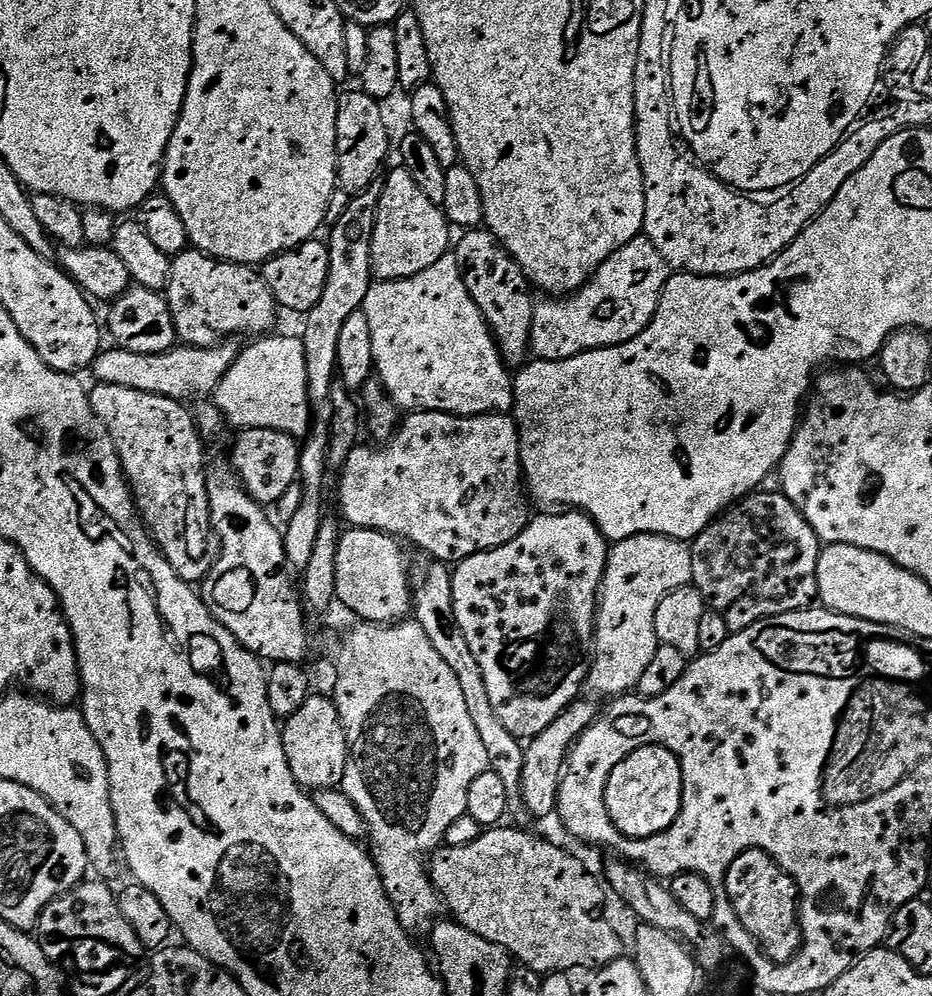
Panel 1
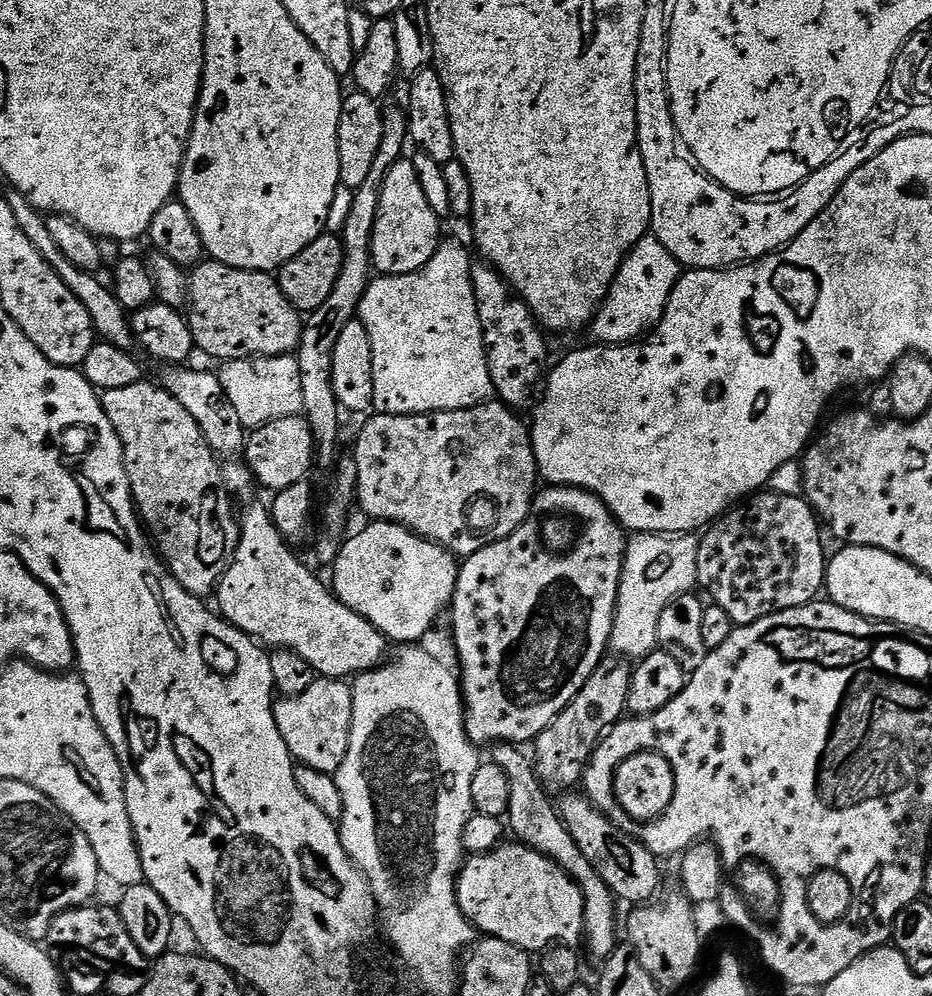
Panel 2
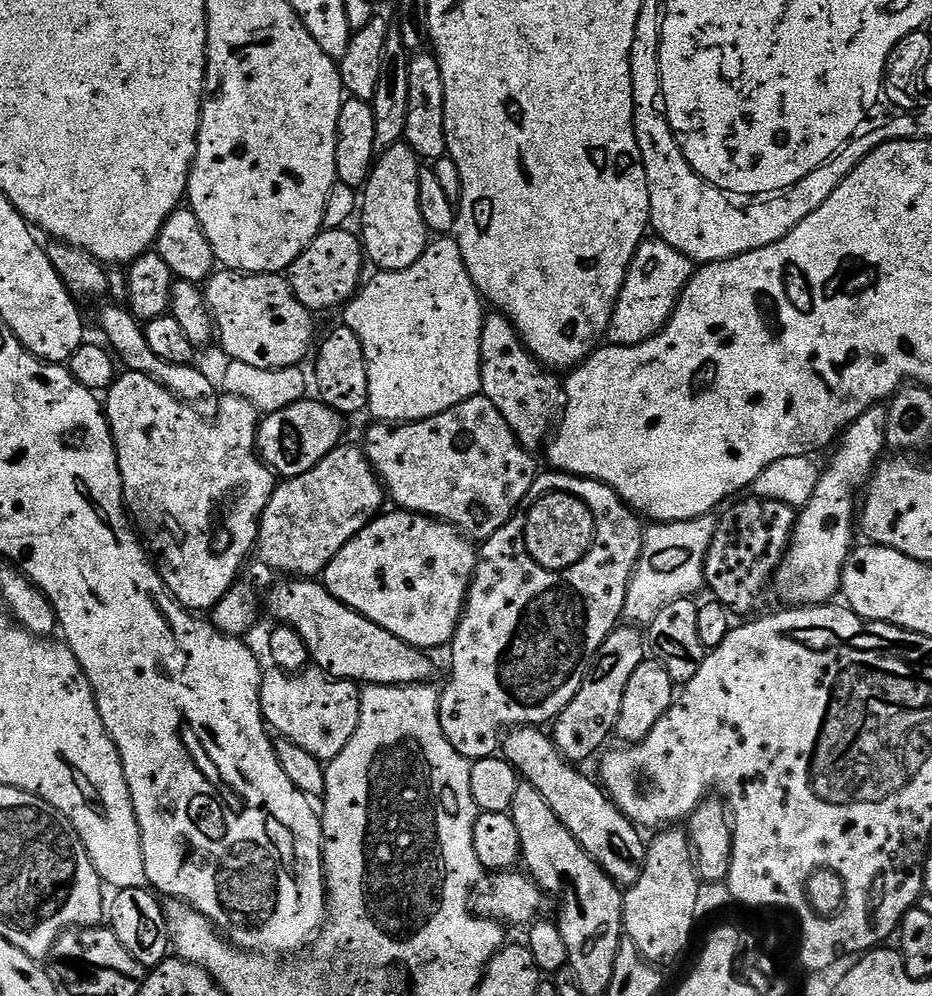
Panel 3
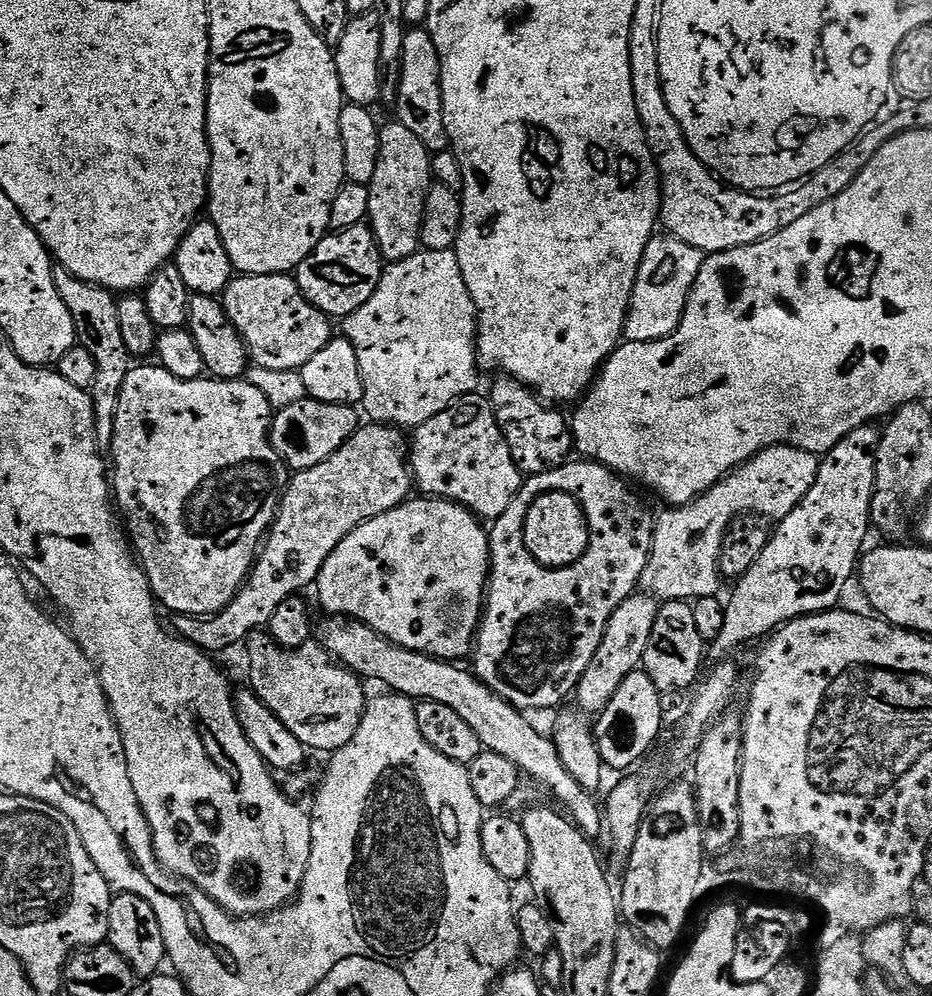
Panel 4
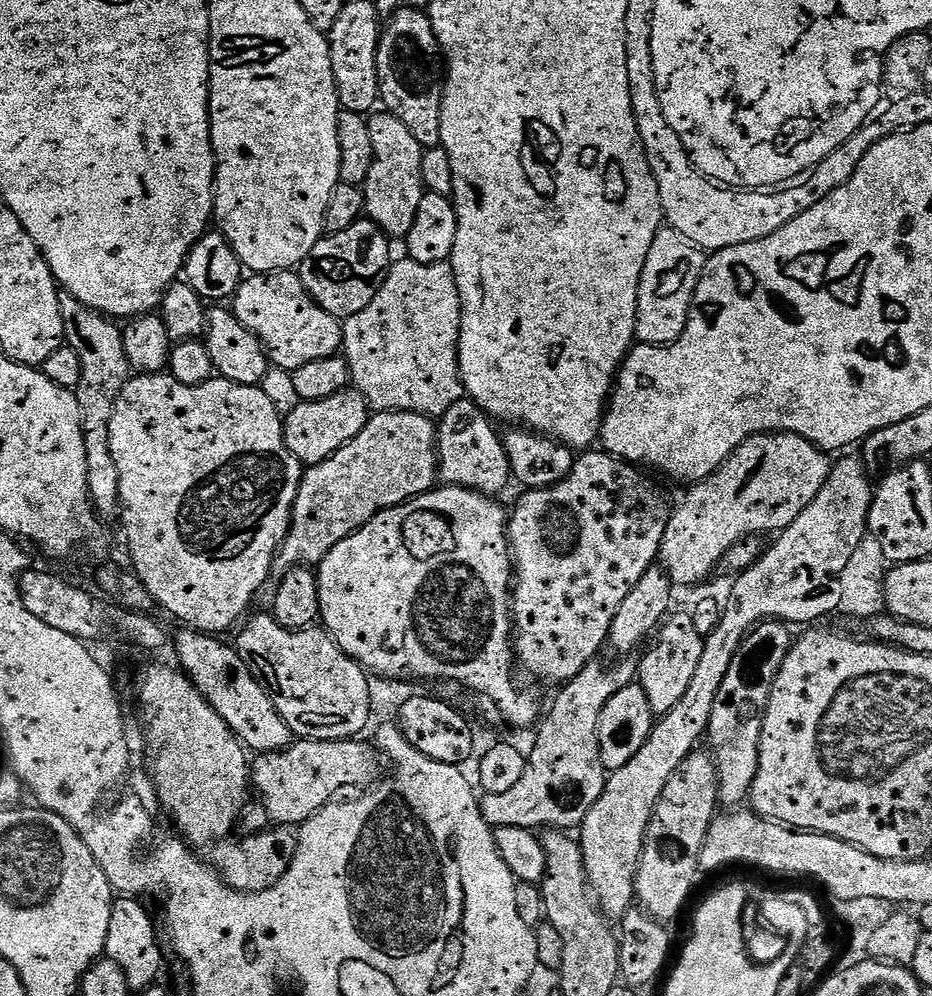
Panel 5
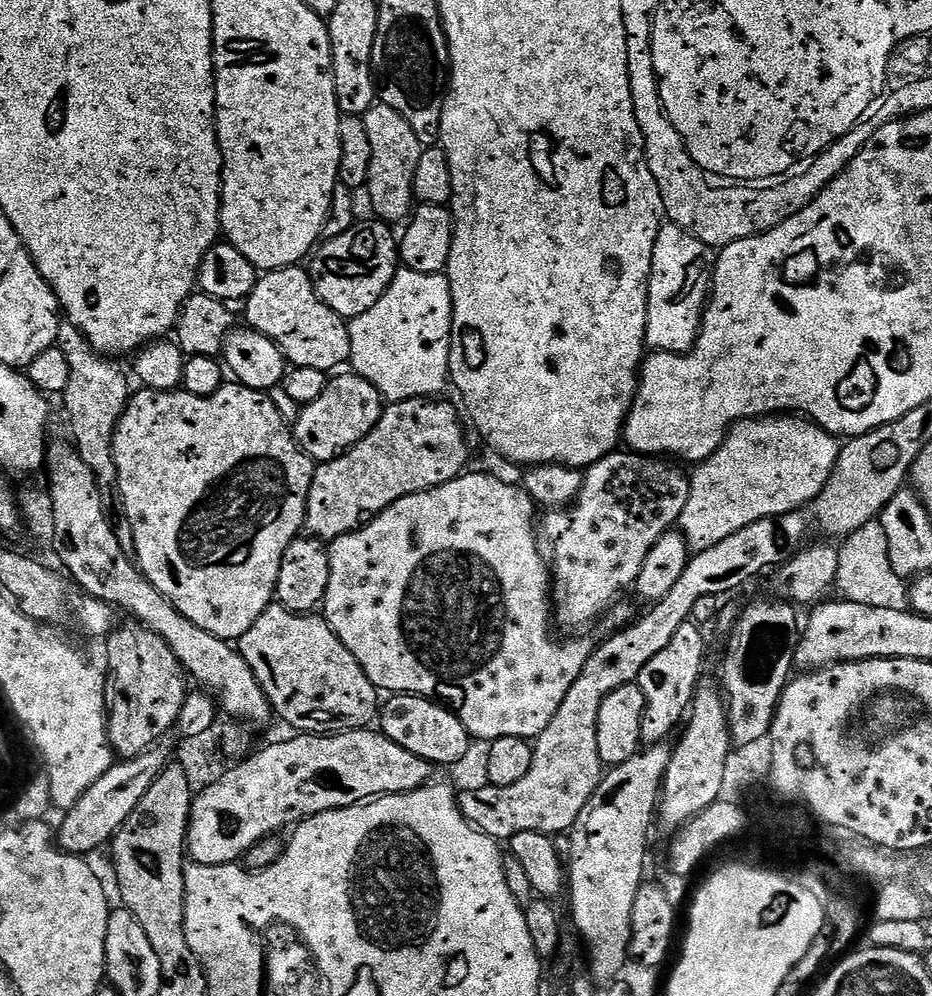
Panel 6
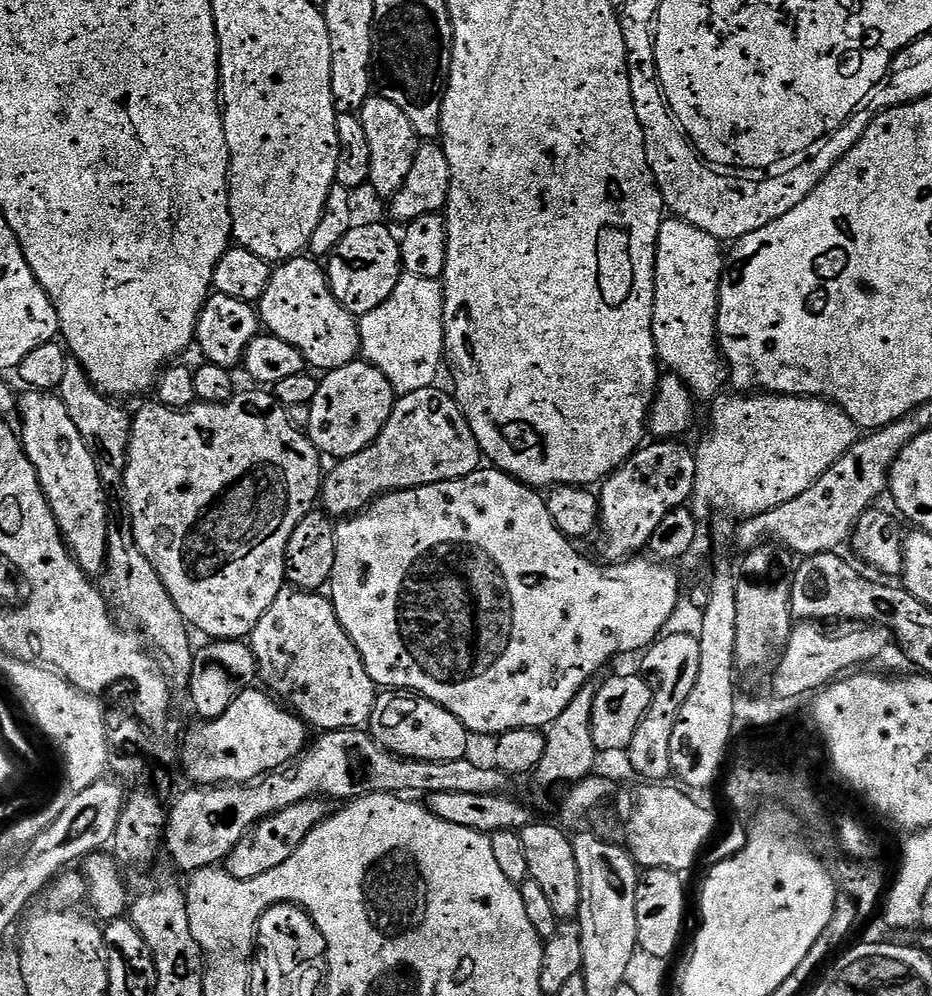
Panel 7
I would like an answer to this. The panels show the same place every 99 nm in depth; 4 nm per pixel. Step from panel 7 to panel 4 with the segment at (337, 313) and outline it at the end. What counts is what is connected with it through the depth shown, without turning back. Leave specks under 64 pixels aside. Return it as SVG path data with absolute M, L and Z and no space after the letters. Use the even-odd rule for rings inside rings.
M237 275L222 294L224 313L248 348L251 363L266 370L296 372L334 338L333 321L300 293L291 275Z

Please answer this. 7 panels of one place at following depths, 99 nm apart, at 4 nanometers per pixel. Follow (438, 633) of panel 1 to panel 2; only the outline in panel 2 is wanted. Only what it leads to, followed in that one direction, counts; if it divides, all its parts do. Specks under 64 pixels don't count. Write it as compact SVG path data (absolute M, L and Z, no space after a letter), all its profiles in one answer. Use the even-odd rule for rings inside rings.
M499 742L491 745L491 763L502 766L506 770L506 778L510 778L510 806L506 817L507 827L510 829L517 841L540 852L548 859L553 860L566 875L571 876L582 890L584 899L584 940L588 944L588 952L597 962L603 962L616 951L616 907L618 901L611 890L602 882L602 878L586 862L586 854L578 850L578 842L570 838L570 830L560 821L560 813L554 807L554 800L546 791L540 779L536 776L533 761L524 753L523 747L514 744L501 744Z

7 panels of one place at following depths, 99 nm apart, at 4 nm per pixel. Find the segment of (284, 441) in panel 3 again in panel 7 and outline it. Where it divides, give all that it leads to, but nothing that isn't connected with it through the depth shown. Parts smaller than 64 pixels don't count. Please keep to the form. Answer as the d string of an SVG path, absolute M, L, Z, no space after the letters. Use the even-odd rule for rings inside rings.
M363 358L325 371L318 394L314 394L306 409L308 441L325 457L333 456L331 459L336 462L358 454L366 450L366 446L370 446L378 434L382 434L382 426L386 426L397 399L398 394L390 386L386 374Z

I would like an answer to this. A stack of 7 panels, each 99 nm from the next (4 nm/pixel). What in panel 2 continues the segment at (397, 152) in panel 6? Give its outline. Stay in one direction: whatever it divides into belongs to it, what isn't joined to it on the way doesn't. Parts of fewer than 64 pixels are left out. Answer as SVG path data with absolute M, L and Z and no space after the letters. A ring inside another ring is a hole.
M401 158L397 164L390 166L390 174L386 174L386 182L382 182L378 214L372 231L373 269L382 276L401 276L426 266L426 262L434 258L440 245L442 239L440 224L442 224L441 217L436 216L434 210L430 210L430 202L426 202L422 182L418 182L418 170L414 170L411 159Z

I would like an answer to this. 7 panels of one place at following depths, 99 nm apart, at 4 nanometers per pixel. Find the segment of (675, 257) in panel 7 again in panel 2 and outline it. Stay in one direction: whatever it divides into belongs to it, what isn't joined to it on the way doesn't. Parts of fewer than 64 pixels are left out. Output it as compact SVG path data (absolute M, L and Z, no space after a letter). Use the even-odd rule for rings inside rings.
M651 234L642 237L622 262L622 266L610 286L608 296L602 301L600 309L592 318L590 331L592 331L593 338L596 339L593 341L604 346L631 344L639 341L645 334L651 333L664 317L670 294L674 290L674 286L679 282L681 275L681 264L676 261L674 254L670 254L670 250L666 250L666 246L662 246L662 242L658 242L656 237Z

